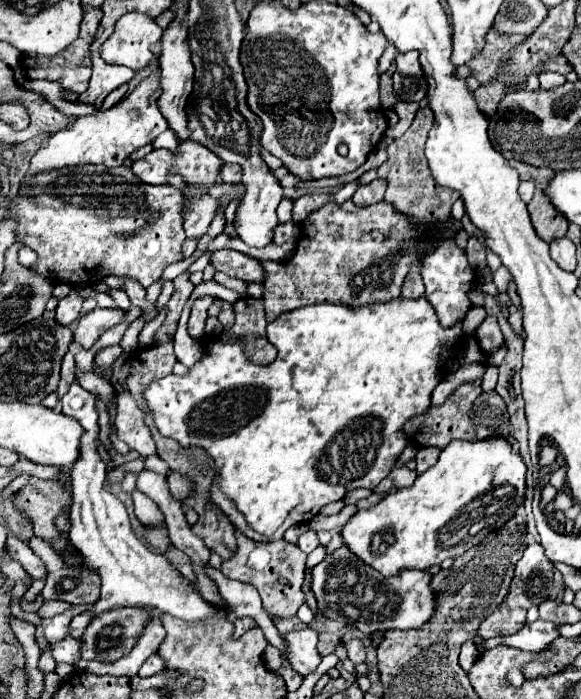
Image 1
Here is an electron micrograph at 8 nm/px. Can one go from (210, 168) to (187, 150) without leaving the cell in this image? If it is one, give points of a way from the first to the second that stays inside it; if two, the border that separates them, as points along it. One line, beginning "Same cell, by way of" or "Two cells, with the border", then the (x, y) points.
Same cell, by way of (203, 154)

